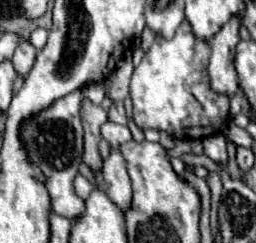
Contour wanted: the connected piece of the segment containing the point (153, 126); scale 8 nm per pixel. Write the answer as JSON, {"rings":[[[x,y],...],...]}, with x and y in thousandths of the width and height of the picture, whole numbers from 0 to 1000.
{"rings":[[[715,91],[668,165],[605,148],[598,189],[559,230],[512,313],[520,494],[559,535],[645,535],[676,568],[785,568],[871,543],[895,494],[898,407],[836,379],[809,309],[816,181],[777,173],[738,91]]]}

